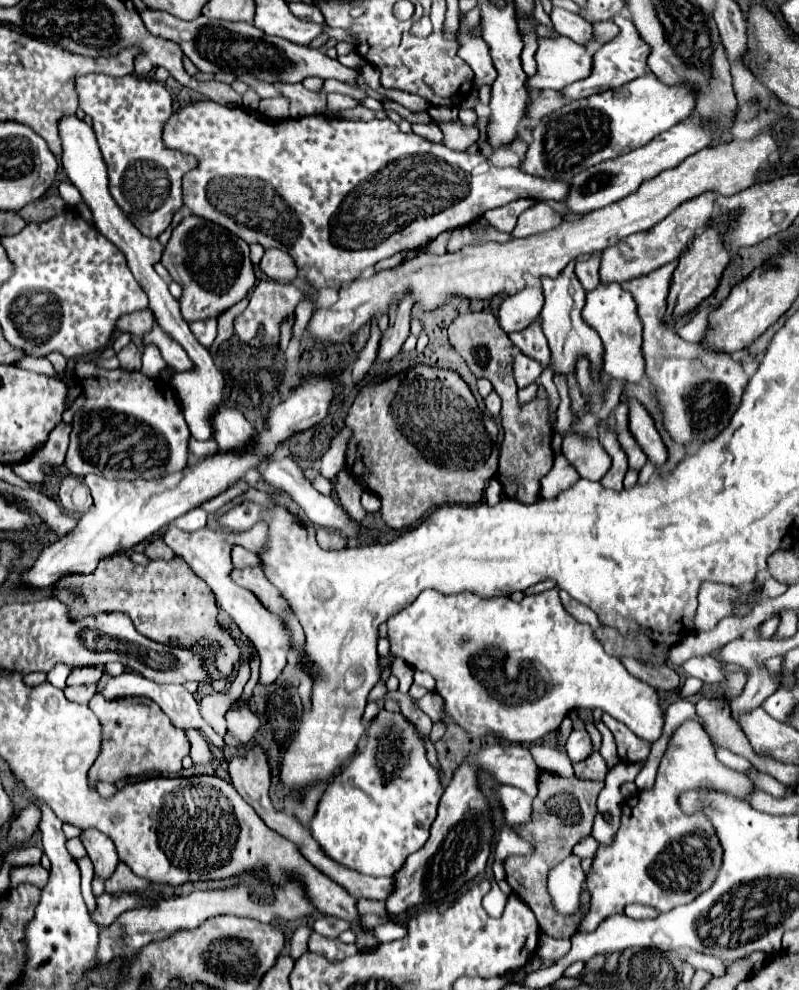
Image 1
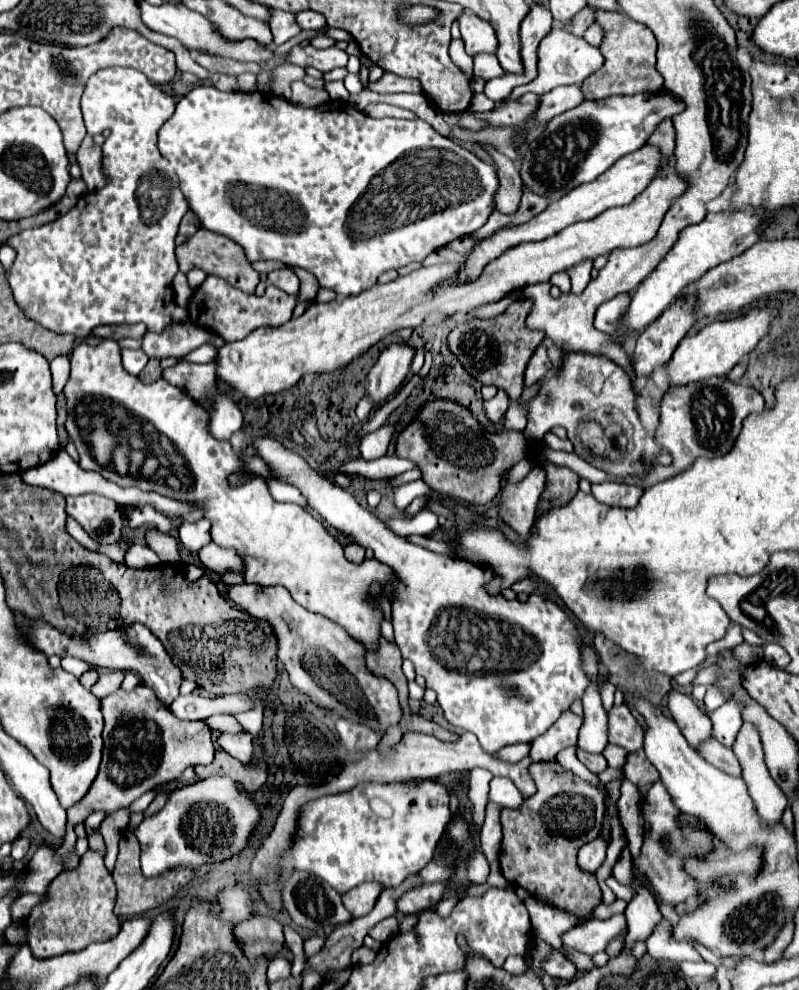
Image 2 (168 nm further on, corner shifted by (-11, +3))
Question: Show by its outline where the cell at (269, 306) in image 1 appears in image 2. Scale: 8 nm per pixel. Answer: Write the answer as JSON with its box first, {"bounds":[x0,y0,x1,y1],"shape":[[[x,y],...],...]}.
{"bounds":[188,275,296,341],"shape":[[[208,275],[208,279],[194,291],[188,303],[188,317],[198,327],[214,331],[224,341],[238,341],[246,337],[250,331],[254,331],[256,327],[262,327],[262,325],[278,327],[290,321],[294,305],[296,305],[296,297],[276,289],[274,285],[268,285],[266,293],[258,297],[258,295],[248,295],[232,285],[226,285],[226,281],[216,275]]]}

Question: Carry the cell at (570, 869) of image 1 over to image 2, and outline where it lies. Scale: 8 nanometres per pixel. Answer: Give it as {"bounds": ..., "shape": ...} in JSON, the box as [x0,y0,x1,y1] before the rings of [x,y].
{"bounds":[578,837,608,873],"shape":[[[596,837],[596,841],[586,843],[578,853],[578,865],[584,871],[594,873],[604,863],[606,847],[608,847],[608,839],[604,839],[604,837]]]}

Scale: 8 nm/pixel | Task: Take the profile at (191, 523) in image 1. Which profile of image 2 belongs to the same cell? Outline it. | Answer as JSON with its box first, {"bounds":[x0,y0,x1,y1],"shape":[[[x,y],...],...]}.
{"bounds":[178,519,212,553],"shape":[[[200,519],[196,523],[184,523],[178,529],[178,533],[180,533],[182,545],[194,553],[212,541],[210,539],[210,521],[206,521],[206,519]]]}

